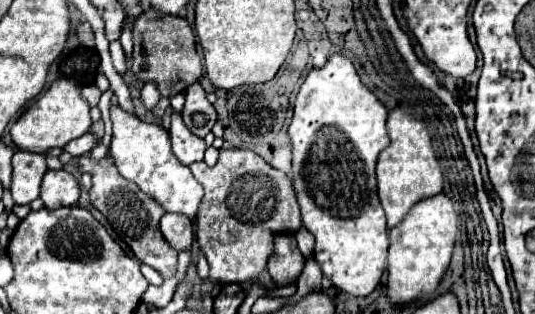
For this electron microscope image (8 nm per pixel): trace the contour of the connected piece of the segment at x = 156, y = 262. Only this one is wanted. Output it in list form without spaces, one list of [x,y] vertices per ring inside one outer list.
[[[85,154],[79,158],[79,172],[91,174],[93,188],[89,192],[91,204],[109,220],[109,224],[115,228],[115,232],[121,236],[121,240],[133,250],[135,258],[157,272],[161,272],[163,278],[171,278],[175,274],[177,266],[177,252],[169,246],[169,242],[163,238],[159,230],[159,220],[165,214],[163,206],[149,194],[145,194],[135,182],[125,180],[113,162],[113,158],[107,154],[101,160],[93,160],[91,154]]]

